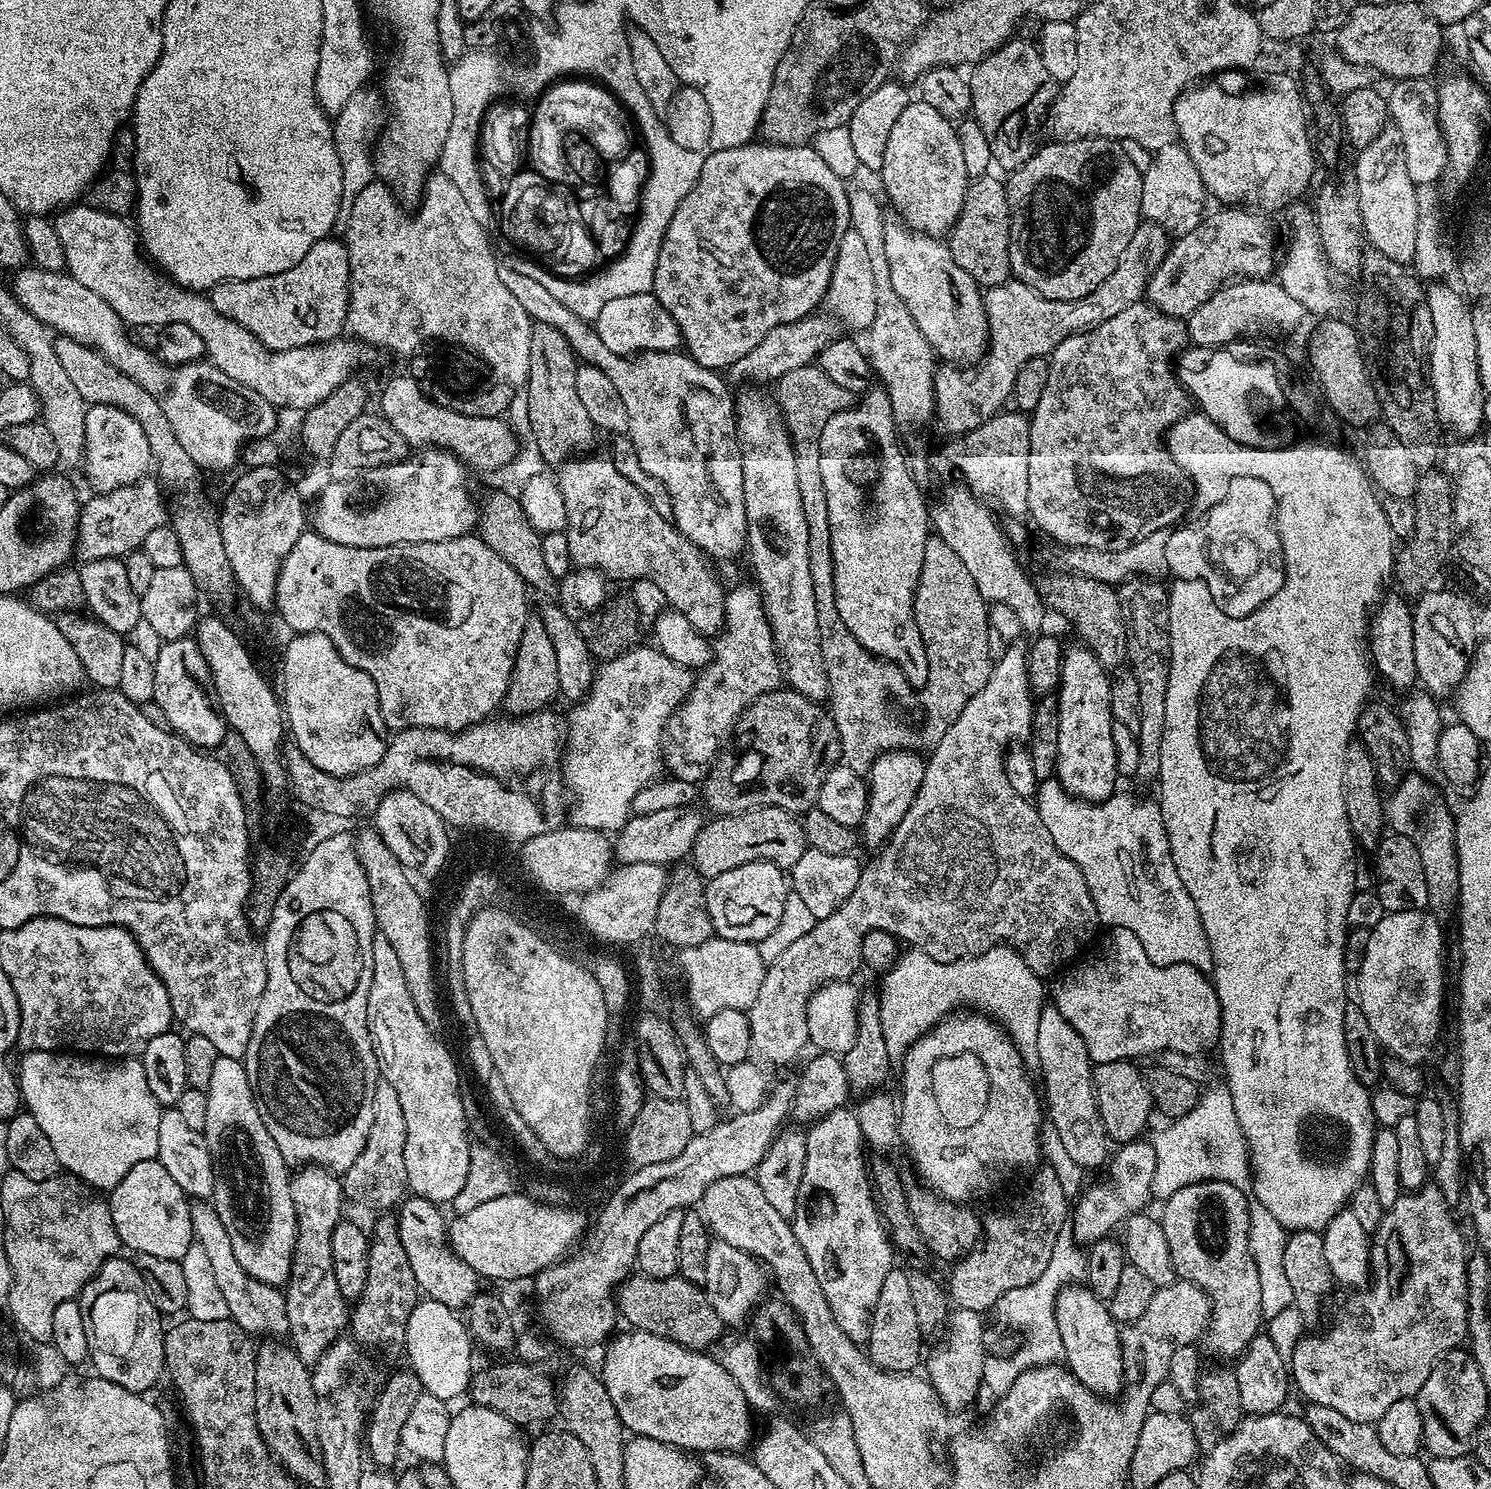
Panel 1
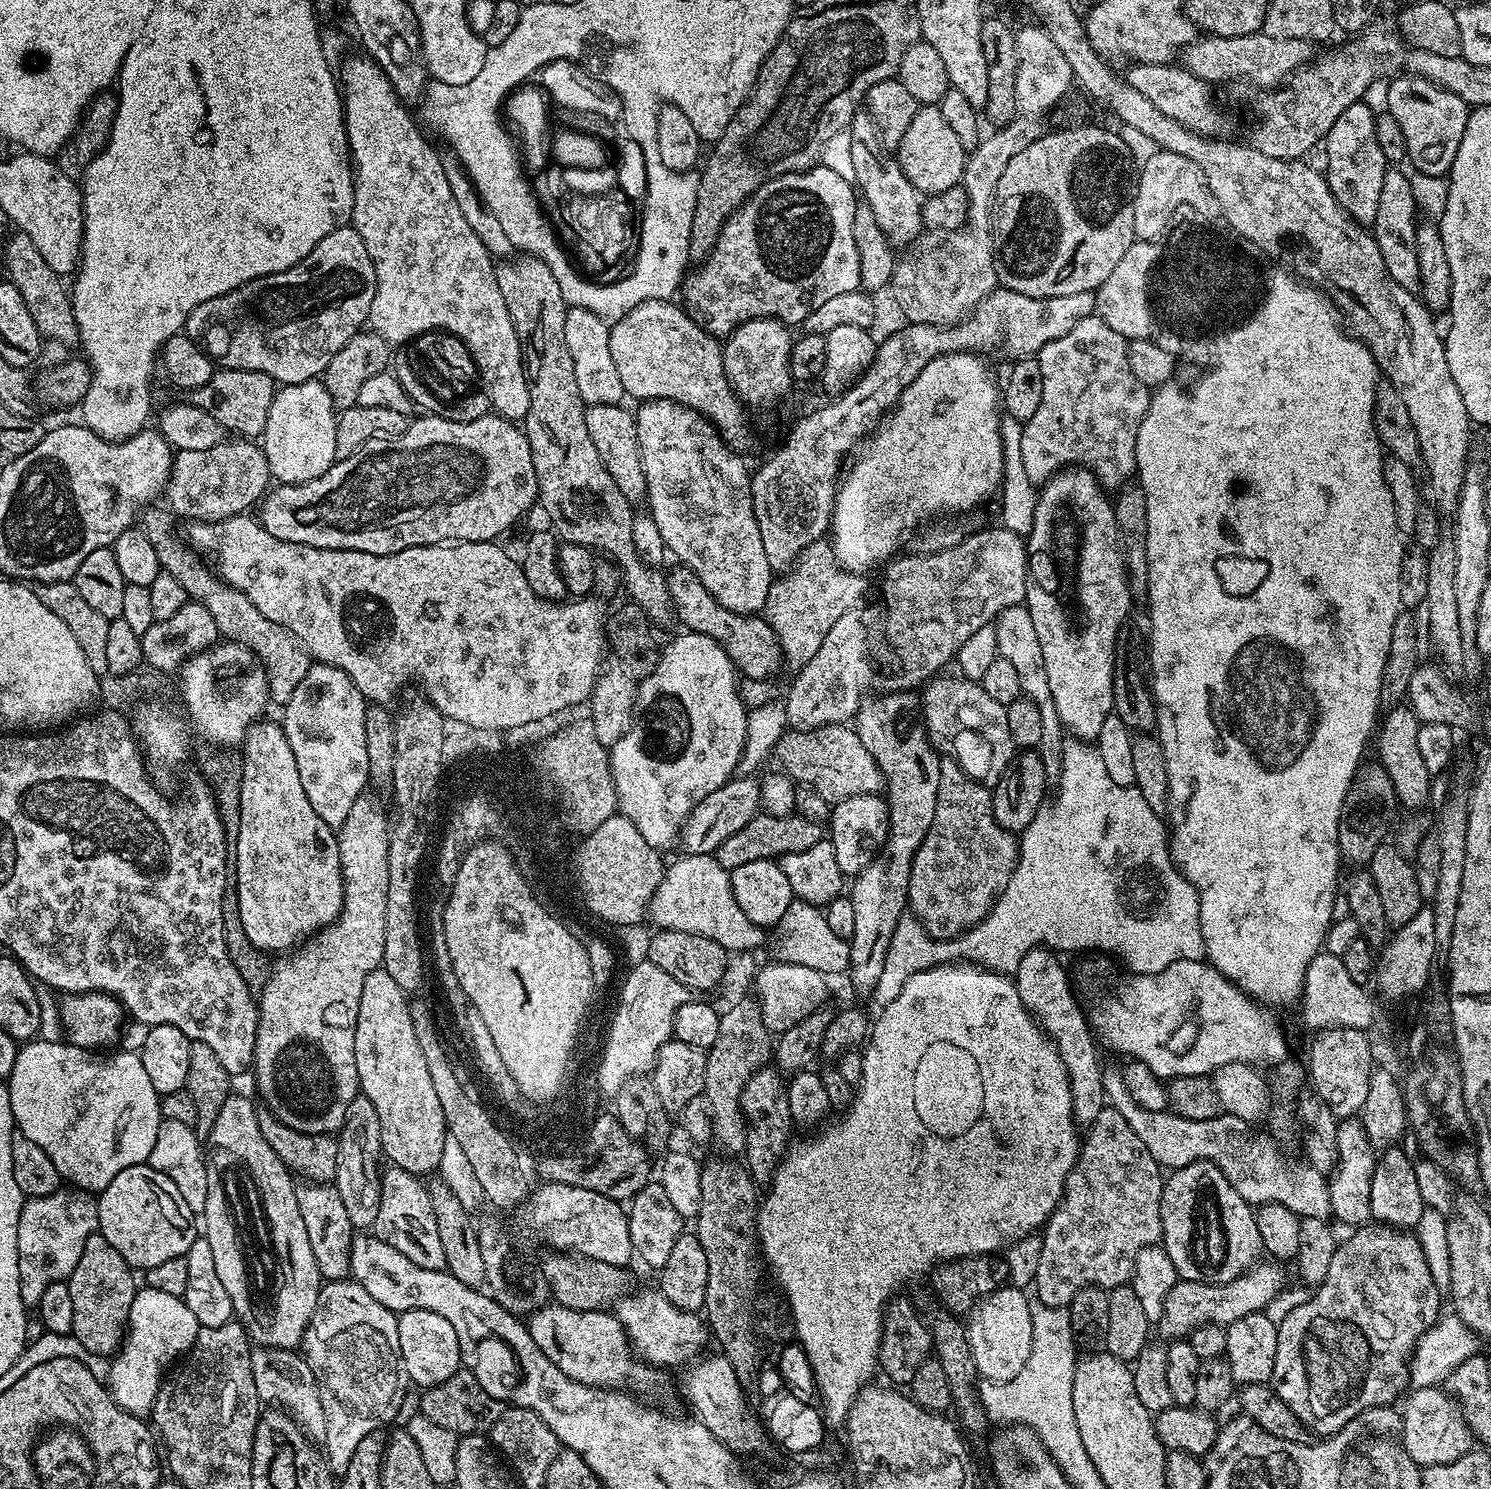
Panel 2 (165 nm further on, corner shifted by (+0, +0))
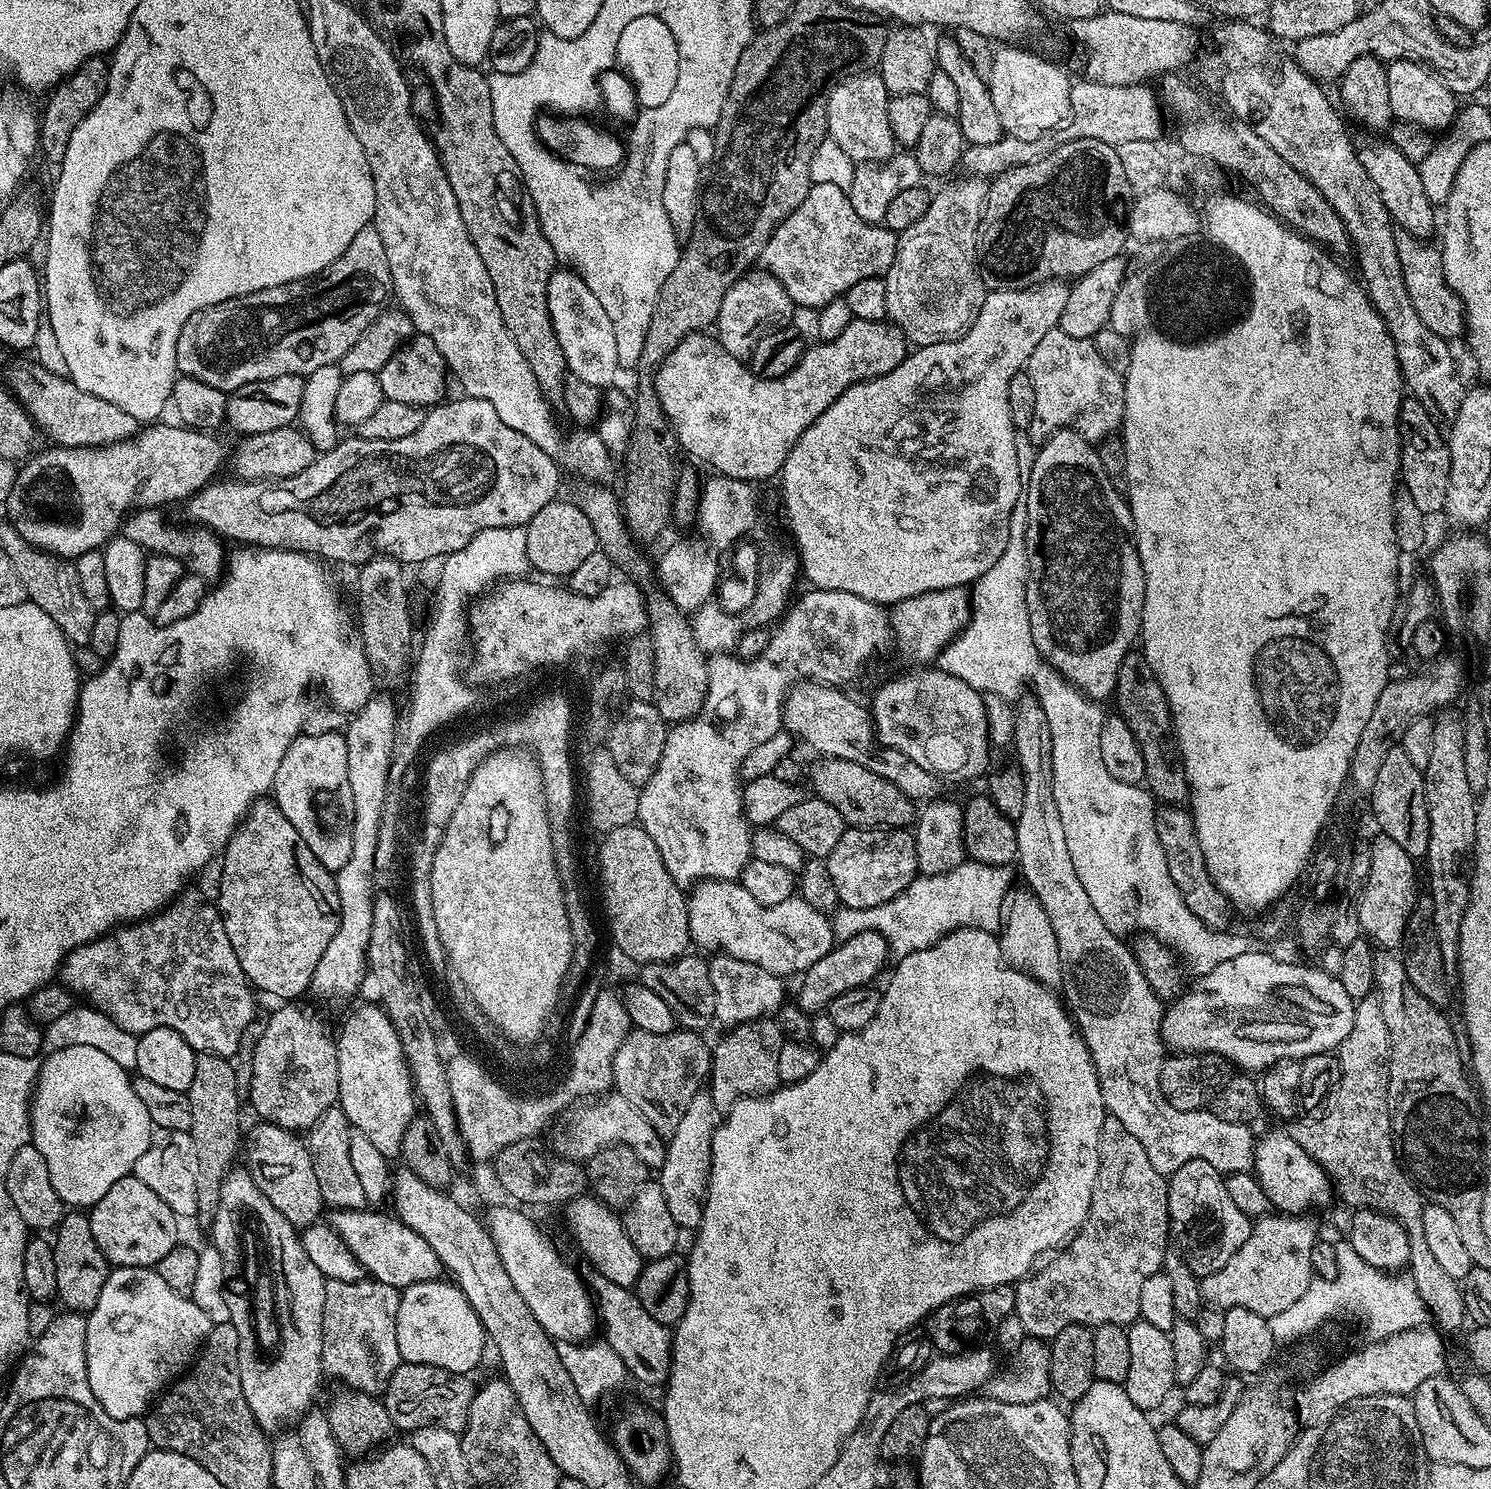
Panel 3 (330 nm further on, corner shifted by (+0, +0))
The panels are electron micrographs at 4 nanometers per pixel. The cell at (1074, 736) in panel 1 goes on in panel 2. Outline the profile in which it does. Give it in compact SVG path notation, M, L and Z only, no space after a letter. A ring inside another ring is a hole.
M1079 466L1063 468L1045 482L1036 498L1034 522L1026 533L1026 543L1028 565L1024 598L1042 645L1046 682L1050 682L1054 710L1058 710L1061 724L1075 739L1095 741L1102 722L1113 715L1116 641L1122 635L1120 627L1128 620L1134 597L1128 585L1116 509L1093 472Z

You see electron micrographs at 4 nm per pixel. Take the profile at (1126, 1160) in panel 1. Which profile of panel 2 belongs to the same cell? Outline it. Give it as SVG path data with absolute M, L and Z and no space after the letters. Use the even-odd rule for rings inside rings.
M1105 1107L1102 1114L1087 1127L1080 1149L1080 1158L1064 1187L1064 1197L1042 1229L1042 1258L1038 1258L1038 1274L1034 1281L1036 1300L1048 1308L1065 1307L1079 1288L1094 1287L1111 1290L1123 1288L1131 1281L1134 1262L1143 1248L1161 1243L1164 1231L1160 1217L1160 1199L1165 1173L1162 1166L1142 1146L1142 1138L1130 1130L1130 1122L1118 1110Z

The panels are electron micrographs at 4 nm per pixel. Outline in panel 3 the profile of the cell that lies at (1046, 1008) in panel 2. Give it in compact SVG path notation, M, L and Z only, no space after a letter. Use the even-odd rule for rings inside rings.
M1013 886L1004 893L998 939L1000 954L1007 967L1025 972L1039 984L1053 990L1061 987L1062 958L1058 958L1058 938L1054 938L1050 918L1046 918L1046 910L1042 910L1042 902L1038 902L1038 898L1027 887Z

